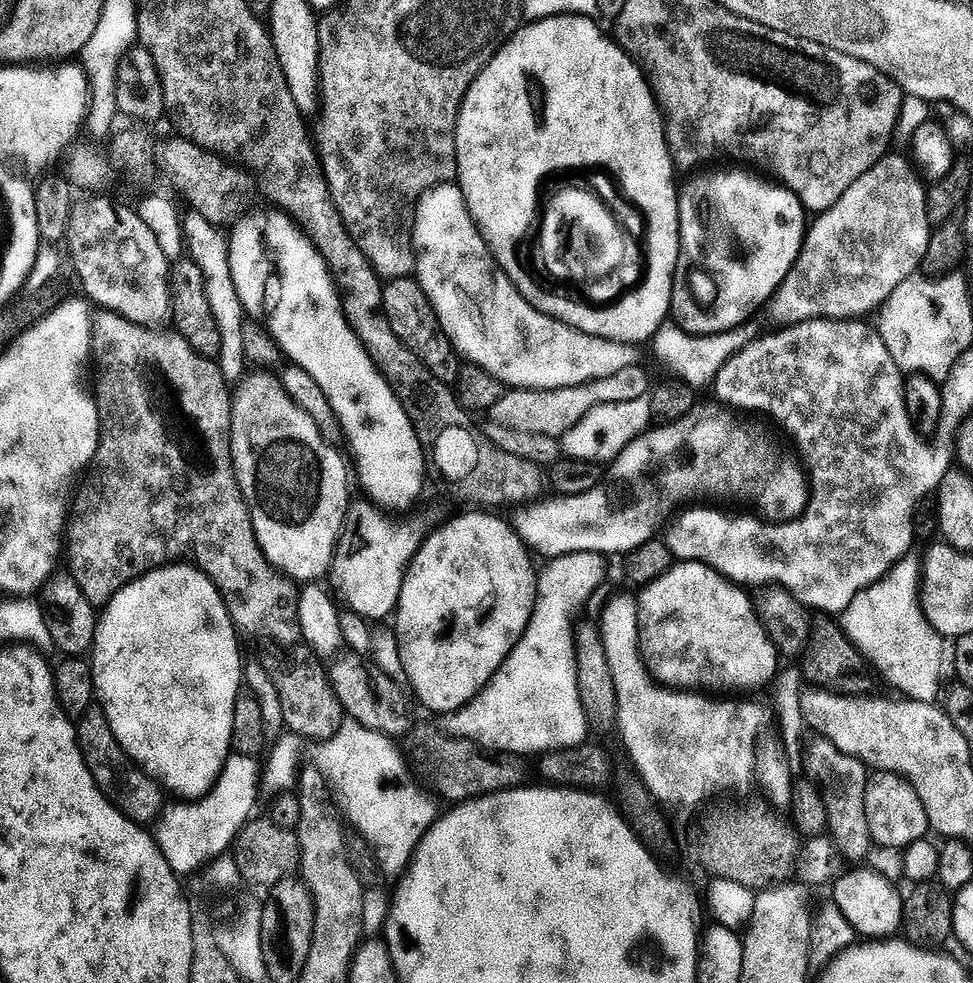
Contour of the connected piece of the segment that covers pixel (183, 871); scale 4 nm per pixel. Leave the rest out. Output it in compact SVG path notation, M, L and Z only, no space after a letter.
M229 755L216 784L205 796L191 802L169 803L159 814L154 824L156 844L178 874L186 876L202 864L211 865L235 843L241 828L255 813L256 788L258 792L262 780L261 765L256 763L254 756Z

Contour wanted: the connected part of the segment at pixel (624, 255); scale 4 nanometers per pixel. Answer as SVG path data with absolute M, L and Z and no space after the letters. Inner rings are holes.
M548 16L545 20L538 20L535 22L525 23L525 28L505 46L504 49L497 51L493 55L492 59L488 61L488 65L484 67L481 72L476 75L476 80L470 86L470 90L466 94L464 99L464 105L460 108L460 117L456 123L456 161L458 162L458 170L456 171L456 180L459 183L462 194L464 195L464 201L468 207L468 212L472 216L473 222L476 224L476 229L482 234L482 238L488 244L488 250L492 253L492 259L498 267L503 270L510 278L510 282L514 282L514 286L522 294L522 298L526 298L526 302L530 302L530 306L537 308L542 314L547 316L553 316L556 320L561 320L564 324L569 324L571 328L576 328L579 332L585 332L591 336L601 336L607 340L617 340L618 342L626 342L627 344L638 344L641 346L647 345L649 341L653 339L656 332L662 327L663 324L669 319L672 310L672 282L676 279L676 263L680 257L680 198L678 195L678 183L676 184L675 176L678 175L677 169L672 163L672 155L668 149L668 143L664 137L664 120L660 115L660 109L656 107L656 97L652 94L652 88L644 78L643 72L637 67L635 60L631 60L624 52L624 49L616 43L615 39L611 35L608 36L602 29L596 25L595 19L587 16ZM548 206L556 206L562 210L562 214L568 214L566 218L570 222L580 222L586 226L586 294L598 302L602 308L605 308L605 312L588 312L580 306L578 302L578 296L576 296L576 288L574 288L574 276L578 276L582 288L584 288L584 244L566 244L566 240L562 242L560 236L530 236L530 228L538 222L538 220L544 220L544 214L542 212L534 212L534 208L548 208Z

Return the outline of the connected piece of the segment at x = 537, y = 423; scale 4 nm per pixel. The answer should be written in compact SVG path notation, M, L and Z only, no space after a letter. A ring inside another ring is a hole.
M637 366L630 370L621 370L619 374L610 374L610 378L591 380L591 382L582 386L570 386L569 388L559 388L558 390L513 388L505 391L504 396L494 402L490 409L490 420L491 423L508 427L510 430L520 430L529 434L544 434L563 438L568 431L578 426L579 422L586 418L595 407L598 407L600 404L626 403L645 399L649 395L653 384L654 381L652 382L651 378L648 377L648 372L644 369L644 366Z

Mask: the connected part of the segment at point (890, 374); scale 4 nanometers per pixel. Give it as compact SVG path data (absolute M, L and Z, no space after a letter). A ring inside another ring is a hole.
M863 319L854 320L811 320L805 324L793 324L783 330L776 330L773 336L768 336L765 340L754 339L741 349L736 356L730 358L722 366L721 372L717 374L714 381L714 388L720 391L719 399L725 405L736 410L753 410L756 406L756 394L776 394L776 412L771 419L775 423L780 423L786 431L792 435L792 440L796 443L795 451L799 459L808 467L808 476L812 479L812 488L808 497L808 505L804 507L804 512L796 520L781 522L778 526L770 526L763 519L752 516L727 516L724 512L715 512L709 506L691 507L684 517L673 523L672 537L667 537L666 543L671 548L681 548L684 552L683 559L688 562L699 562L707 564L715 572L722 576L727 576L729 580L744 586L747 580L752 586L763 586L766 584L779 584L781 588L791 592L797 600L808 610L815 610L820 614L842 614L851 604L853 597L863 591L864 588L871 587L899 560L904 558L911 550L912 546L912 519L916 516L916 503L923 496L930 497L937 491L943 480L944 473L950 468L948 459L953 458L953 440L934 440L934 446L927 444L925 437L921 435L915 424L908 416L906 402L904 401L904 381L905 377L900 371L900 367L894 362L890 350L886 350L886 342L880 337L879 331L872 328Z

